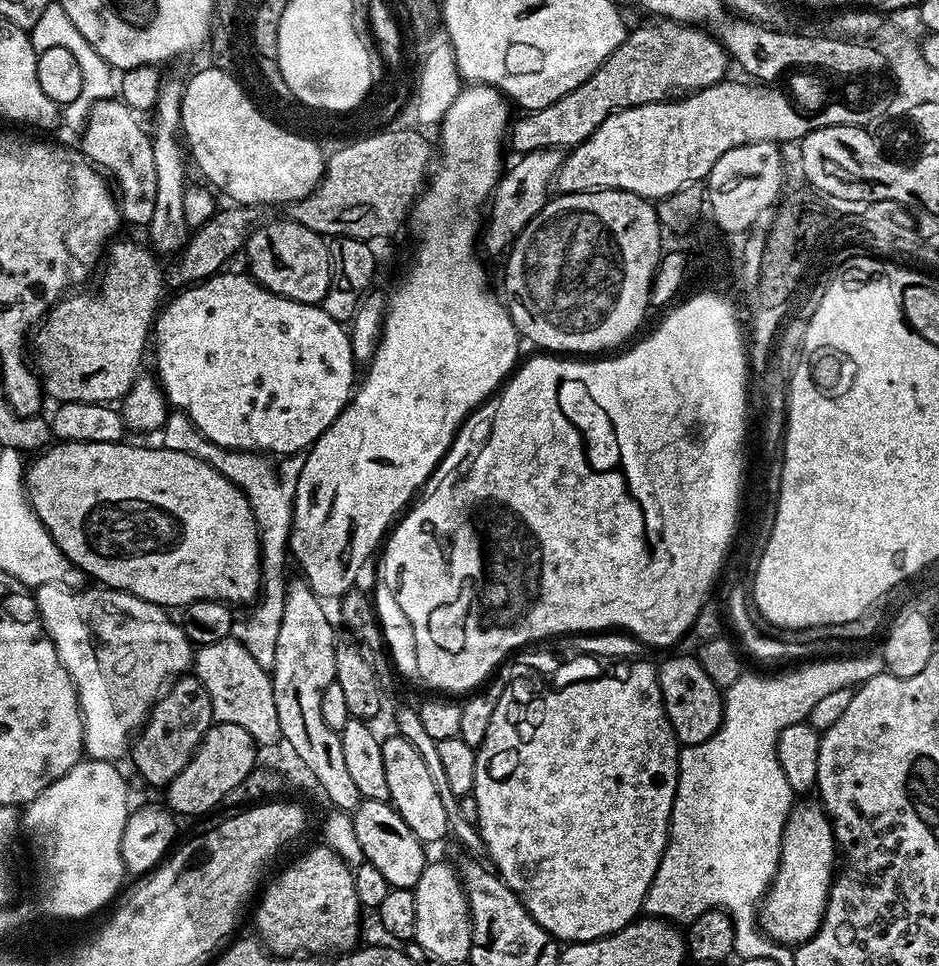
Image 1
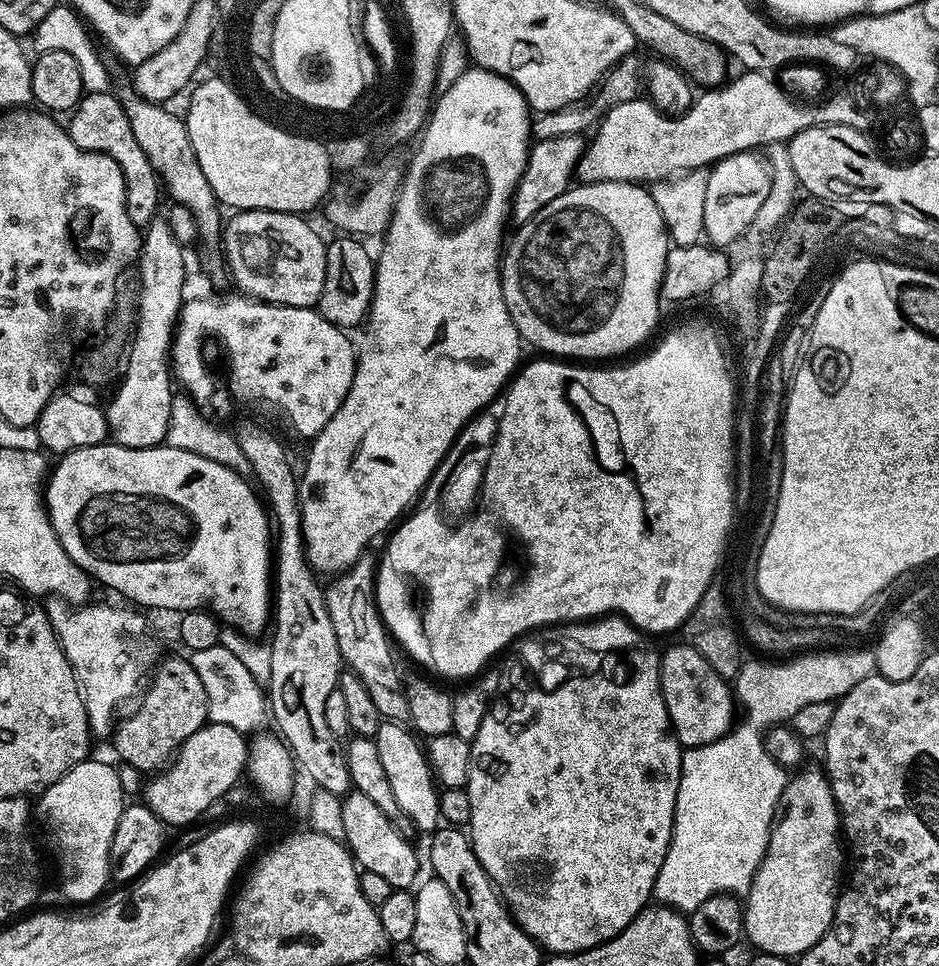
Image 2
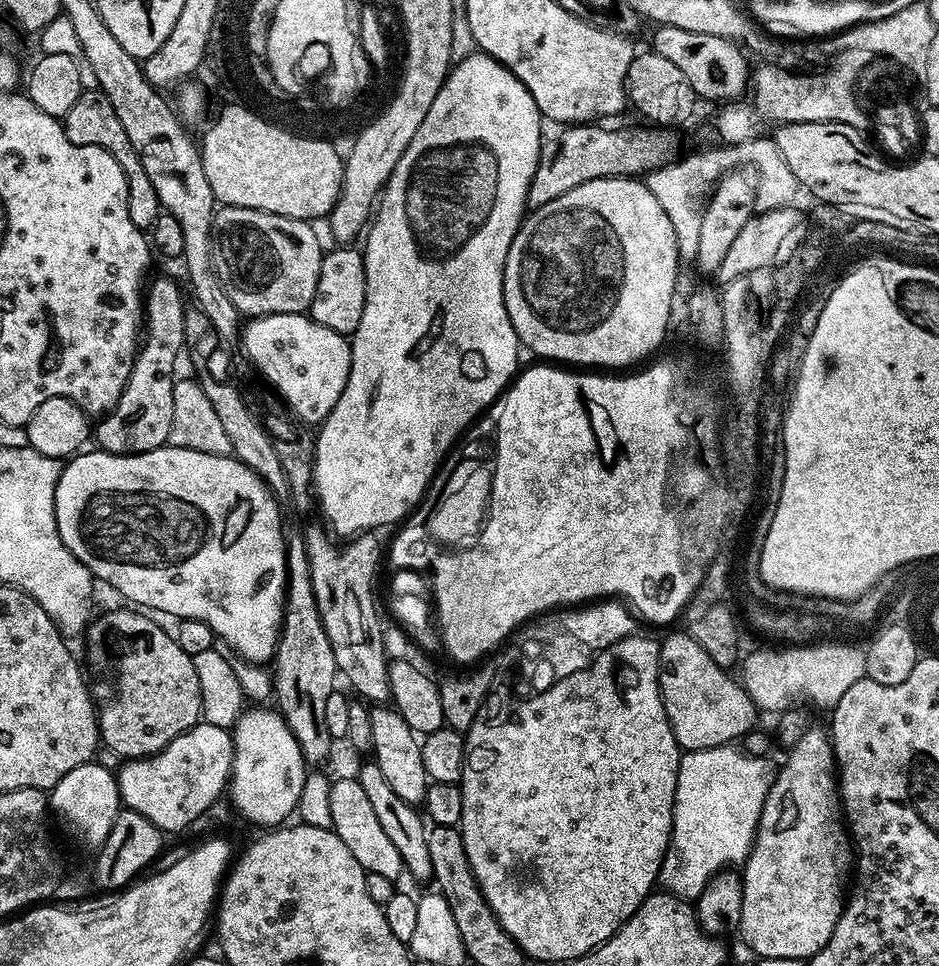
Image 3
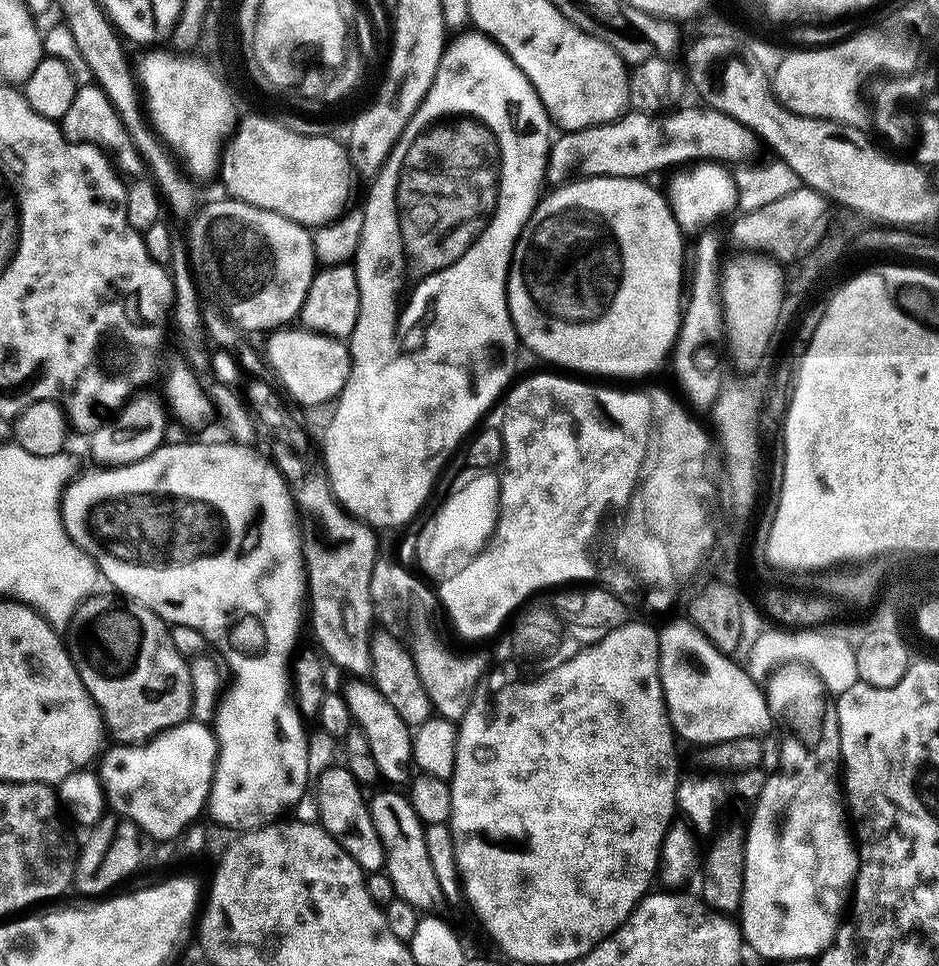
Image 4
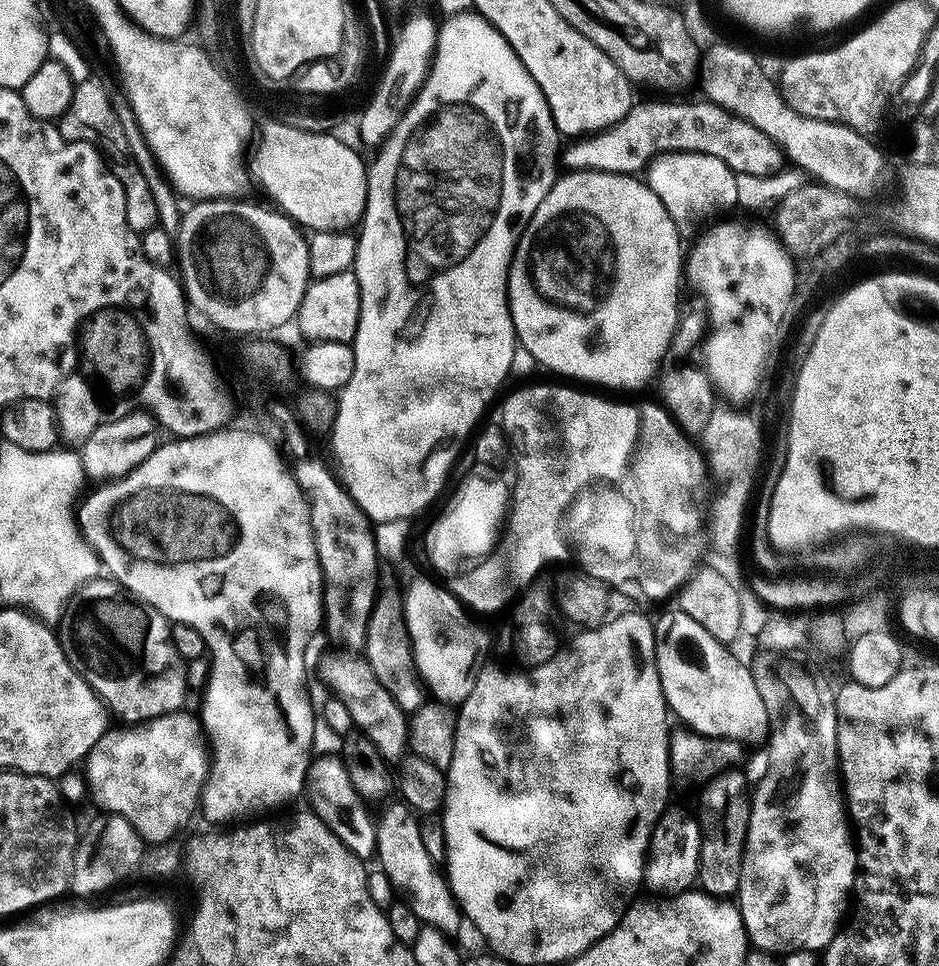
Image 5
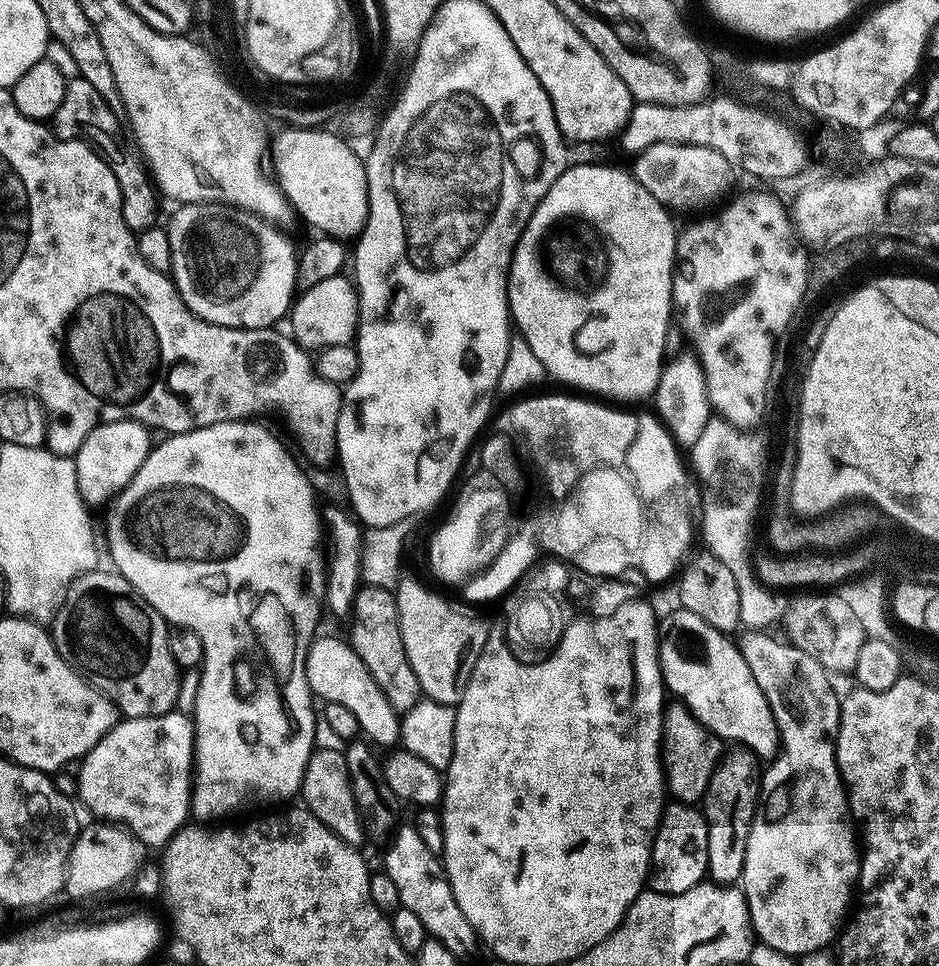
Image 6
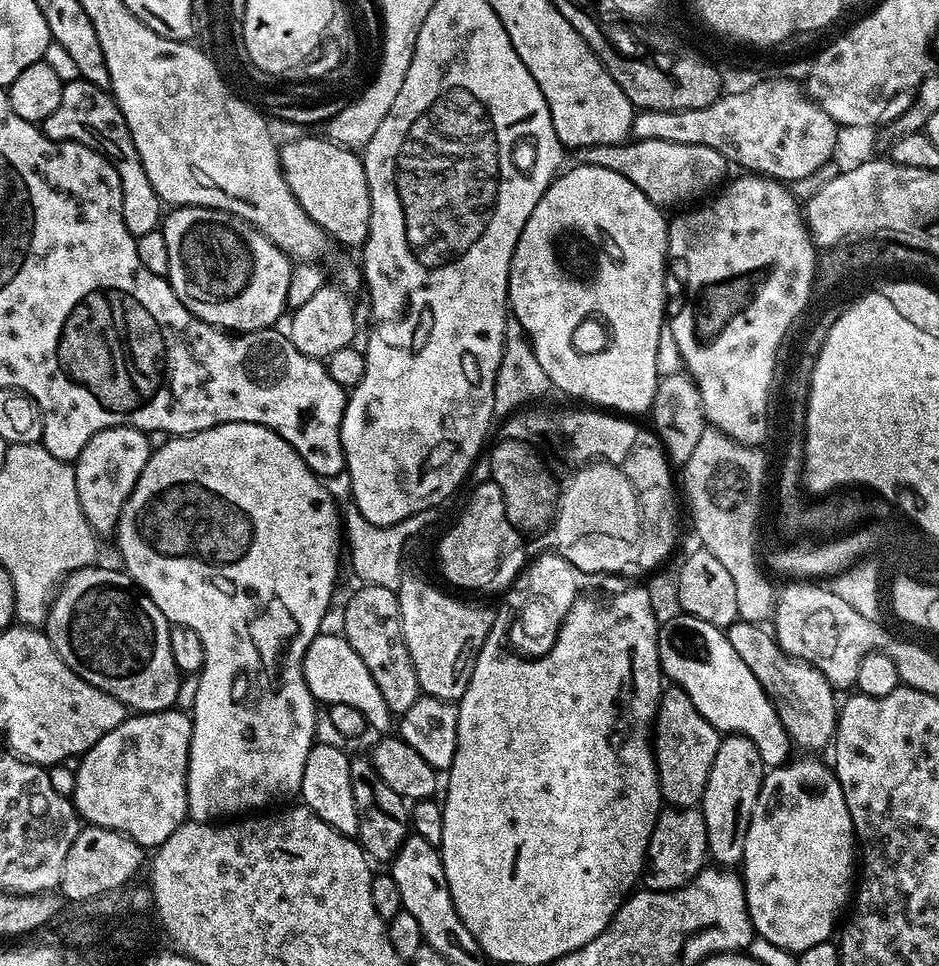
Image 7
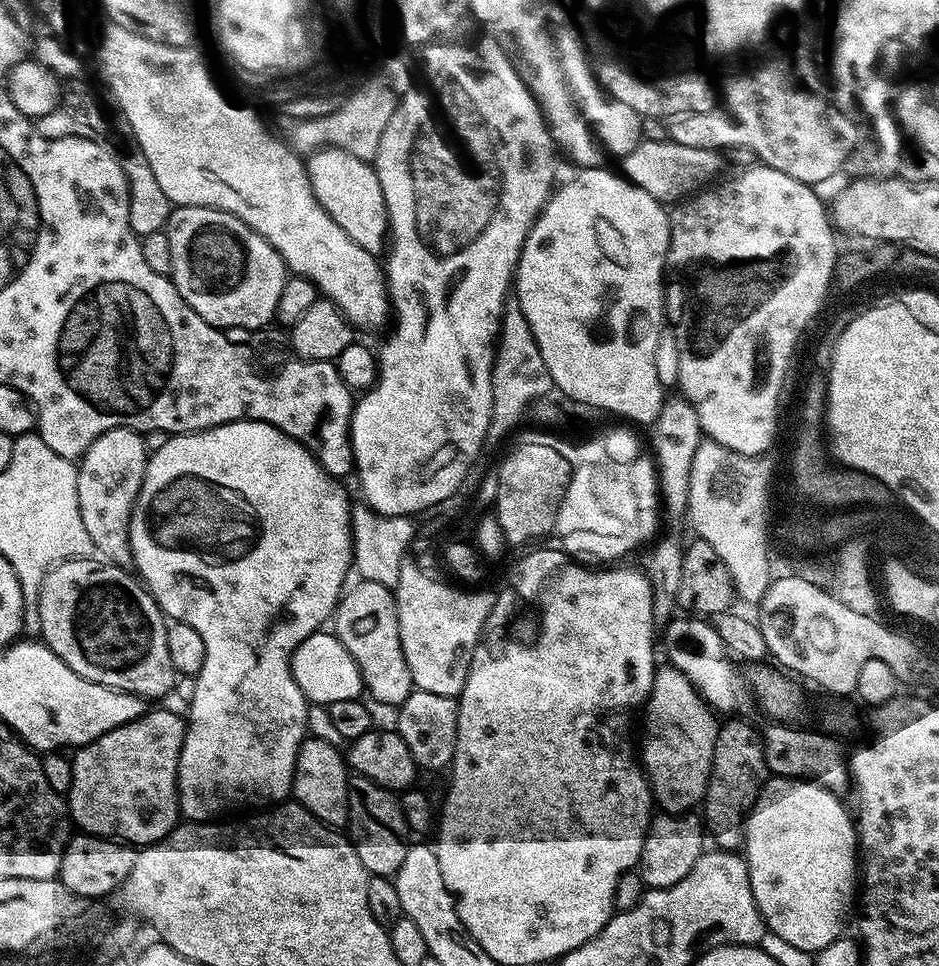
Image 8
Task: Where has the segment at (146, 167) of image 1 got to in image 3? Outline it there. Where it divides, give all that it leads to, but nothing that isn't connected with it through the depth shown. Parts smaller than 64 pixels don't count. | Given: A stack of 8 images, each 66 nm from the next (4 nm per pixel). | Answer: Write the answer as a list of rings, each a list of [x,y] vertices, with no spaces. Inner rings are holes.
[[[85,90],[80,93],[78,102],[70,106],[70,110],[62,118],[64,133],[70,142],[81,144],[82,146],[98,146],[106,150],[122,166],[122,170],[128,176],[128,209],[130,210],[130,222],[141,230],[151,230],[154,222],[161,214],[162,207],[158,194],[155,193],[154,185],[150,178],[146,176],[139,154],[131,146],[130,138],[120,119],[114,114],[114,107],[110,104],[110,99],[99,90]]]

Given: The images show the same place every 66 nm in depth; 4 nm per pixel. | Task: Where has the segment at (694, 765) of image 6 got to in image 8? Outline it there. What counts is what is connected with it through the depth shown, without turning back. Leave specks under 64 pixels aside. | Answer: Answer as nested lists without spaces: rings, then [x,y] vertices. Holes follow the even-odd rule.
[[[671,666],[657,667],[643,712],[644,737],[638,740],[638,759],[648,777],[655,803],[659,807],[661,804],[665,813],[687,813],[703,801],[708,789],[717,713],[704,703],[694,685]]]

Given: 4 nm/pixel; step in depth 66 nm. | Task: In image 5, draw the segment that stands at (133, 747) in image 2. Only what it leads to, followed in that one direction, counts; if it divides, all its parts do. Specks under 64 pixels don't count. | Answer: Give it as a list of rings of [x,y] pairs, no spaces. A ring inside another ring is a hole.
[[[97,578],[90,581],[89,584],[84,585],[80,589],[78,595],[71,601],[70,607],[67,609],[66,615],[58,628],[58,639],[60,645],[64,647],[64,653],[69,662],[74,666],[74,670],[91,688],[96,691],[105,708],[113,717],[116,716],[121,720],[121,725],[124,726],[144,726],[151,720],[157,720],[160,716],[169,716],[174,712],[181,711],[185,707],[184,699],[190,695],[188,687],[188,678],[186,670],[186,661],[178,654],[178,650],[174,650],[172,641],[170,639],[170,621],[163,616],[158,610],[154,610],[149,604],[142,604],[139,600],[133,598],[125,589],[121,588],[119,584],[113,582],[111,579]]]

